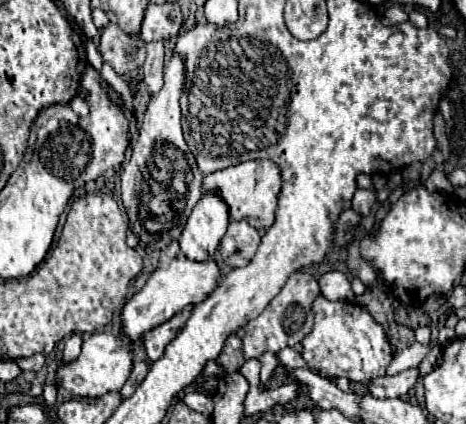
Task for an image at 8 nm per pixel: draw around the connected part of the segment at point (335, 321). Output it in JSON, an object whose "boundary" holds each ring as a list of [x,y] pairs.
{"boundary":[[[319,295],[313,301],[313,329],[305,335],[303,359],[307,367],[323,379],[347,377],[351,383],[369,383],[375,377],[385,375],[389,361],[393,359],[393,349],[387,341],[383,327],[359,305],[353,303],[333,303]]]}

